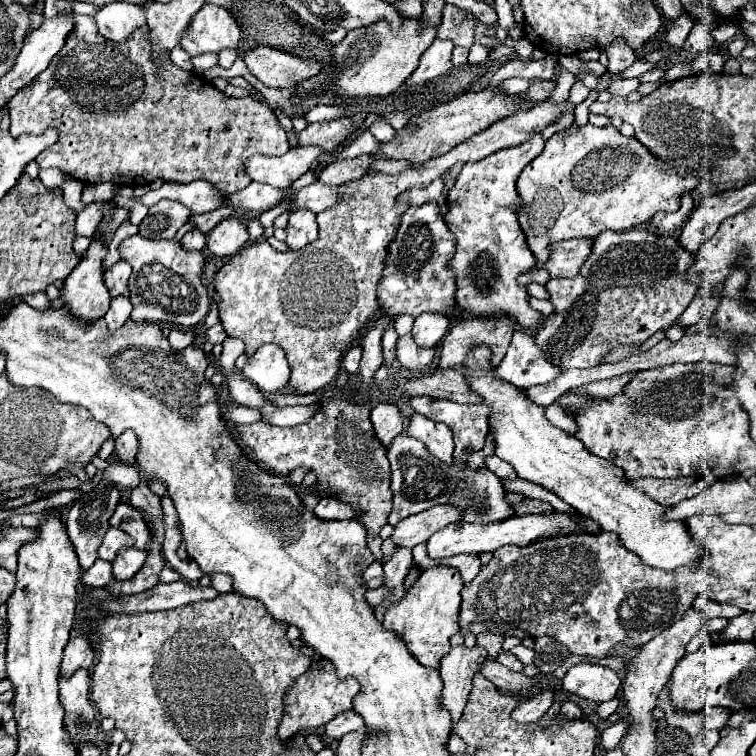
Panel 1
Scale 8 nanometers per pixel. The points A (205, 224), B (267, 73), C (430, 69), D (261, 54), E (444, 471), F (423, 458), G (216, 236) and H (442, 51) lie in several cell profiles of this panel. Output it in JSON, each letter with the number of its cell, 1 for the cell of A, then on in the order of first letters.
{"A":1,"B":2,"C":3,"D":2,"E":4,"F":4,"G":5,"H":3}

